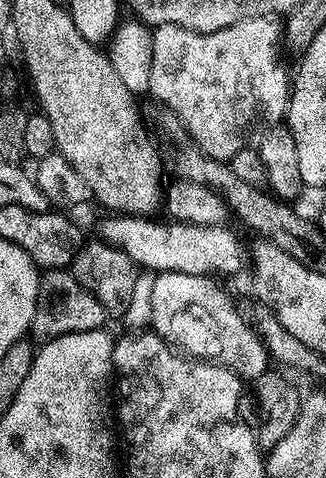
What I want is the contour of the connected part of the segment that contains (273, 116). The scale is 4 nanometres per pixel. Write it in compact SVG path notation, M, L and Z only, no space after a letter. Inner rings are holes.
M252 16L214 32L192 32L174 24L159 24L152 29L152 34L149 92L180 116L194 142L211 159L232 160L239 150L254 147L270 128L286 119L291 72L285 69L277 49L277 43L283 40L283 28L273 16Z

